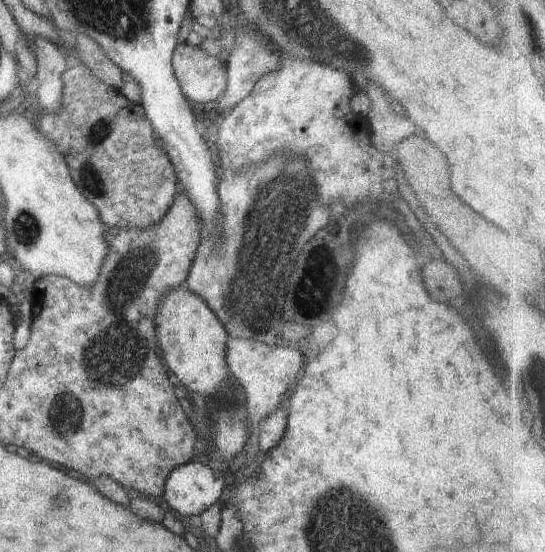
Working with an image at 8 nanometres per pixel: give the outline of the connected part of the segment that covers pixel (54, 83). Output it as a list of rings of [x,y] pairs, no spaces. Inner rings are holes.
[[[30,37],[29,45],[34,47],[36,60],[36,84],[33,91],[44,111],[56,113],[60,109],[64,84],[62,76],[66,71],[67,48],[54,45],[46,37]]]

